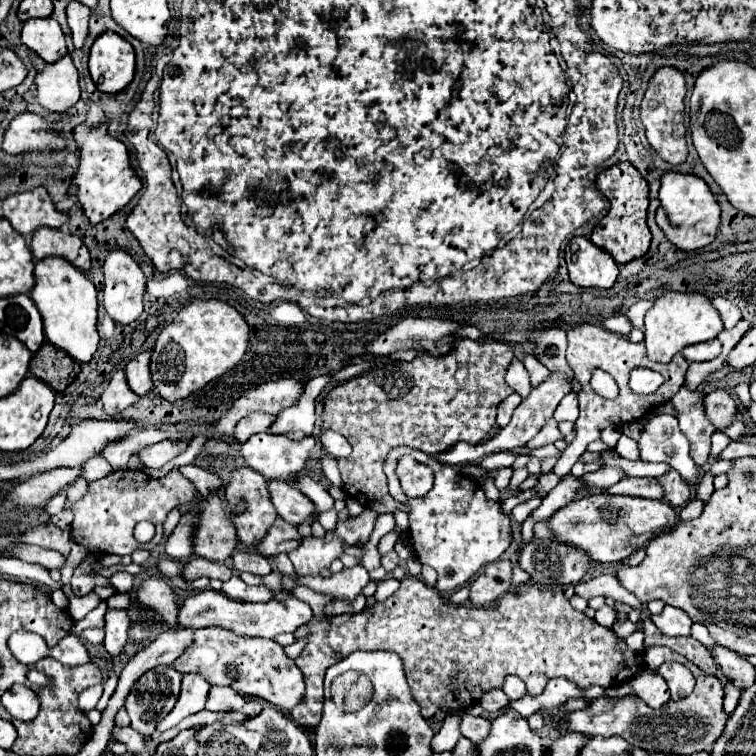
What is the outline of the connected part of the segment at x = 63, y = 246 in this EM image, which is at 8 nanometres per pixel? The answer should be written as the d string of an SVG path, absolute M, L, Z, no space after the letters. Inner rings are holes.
M51 228L37 230L31 240L31 252L37 260L51 256L65 258L81 272L89 272L91 268L89 250L85 248L85 244L77 236L67 236L61 230L51 230Z

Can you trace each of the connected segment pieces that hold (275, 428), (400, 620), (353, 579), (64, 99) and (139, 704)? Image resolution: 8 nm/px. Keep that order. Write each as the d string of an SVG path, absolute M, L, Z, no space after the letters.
M317 376L311 378L305 386L303 386L303 394L297 398L297 402L289 408L283 408L275 422L269 426L267 434L287 434L287 432L295 432L301 430L305 434L313 434L315 428L315 400L321 394L321 390L325 388L325 384L329 382L331 376Z
M407 576L401 580L401 588L389 596L385 602L375 602L373 608L365 608L361 614L341 614L333 618L317 618L313 616L303 628L295 632L295 638L305 638L307 644L301 652L301 656L295 660L297 668L301 668L307 684L307 692L301 704L297 704L291 710L291 718L303 726L313 728L321 720L323 712L323 676L329 666L343 660L355 650L393 650L403 658L405 670L407 670L407 682L409 688L421 706L421 716L431 718L439 710L449 710L447 704L467 706L477 702L485 692L493 688L501 688L505 676L515 674L527 684L527 694L539 696L547 682L551 678L563 676L567 680L573 680L581 688L587 688L589 684L597 686L617 686L623 682L629 682L637 674L643 672L643 664L635 664L635 660L641 660L643 652L651 646L671 646L671 650L677 650L679 654L687 656L695 666L699 666L705 674L717 676L717 664L709 650L697 642L695 638L671 638L657 630L657 626L645 618L643 620L643 632L645 632L645 646L641 652L631 650L623 638L619 638L611 628L605 628L597 624L593 618L589 618L585 612L575 610L569 600L563 596L563 588L541 588L537 584L521 584L515 590L501 596L499 602L495 602L491 608L457 608L443 596L439 596L437 588L427 586L421 578Z
M357 564L353 568L343 568L341 572L331 574L329 578L281 574L281 588L287 592L293 592L295 586L307 586L321 594L333 594L333 598L339 598L339 600L355 600L355 596L361 594L363 586L369 580L371 580L369 572L361 564Z
M31 54L31 62L37 70L37 76L23 96L25 102L41 104L51 112L67 112L77 104L81 94L79 76L69 54L55 64L47 64L39 56Z
M157 666L149 672L145 672L131 688L127 700L125 700L125 708L129 712L131 718L131 728L137 730L139 734L143 734L145 738L149 738L155 732L157 722L161 722L175 706L179 690L181 690L181 674L171 668L171 666Z

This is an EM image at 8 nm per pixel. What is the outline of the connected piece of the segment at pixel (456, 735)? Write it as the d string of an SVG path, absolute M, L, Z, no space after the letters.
M447 714L443 726L439 728L439 732L431 740L431 750L433 752L447 752L457 744L457 740L461 738L457 720L459 720L457 714Z

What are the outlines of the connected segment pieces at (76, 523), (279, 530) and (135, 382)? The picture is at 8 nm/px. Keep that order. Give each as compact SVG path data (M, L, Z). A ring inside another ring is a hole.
M137 470L111 472L101 480L89 482L87 494L79 502L73 504L73 516L75 516L71 524L73 540L79 546L85 546L87 550L95 550L103 554L117 554L117 556L133 554L133 550L137 548L153 550L163 538L163 522L167 514L175 506L193 504L195 494L197 494L197 488L177 470L169 472L161 480L155 480L147 476L145 472L137 472ZM141 520L151 520L157 528L155 538L147 544L139 544L133 538L133 528Z
M277 518L273 522L273 526L269 528L269 532L263 536L263 540L255 548L243 546L243 550L251 550L251 552L271 558L281 552L289 554L291 548L297 548L297 544L301 544L301 540L303 540L303 536L297 532L295 526L287 524L283 518Z
M141 352L139 356L135 356L127 368L125 368L125 378L127 378L127 384L129 388L143 396L147 394L149 390L153 390L153 382L151 382L151 372L149 372L149 352Z

